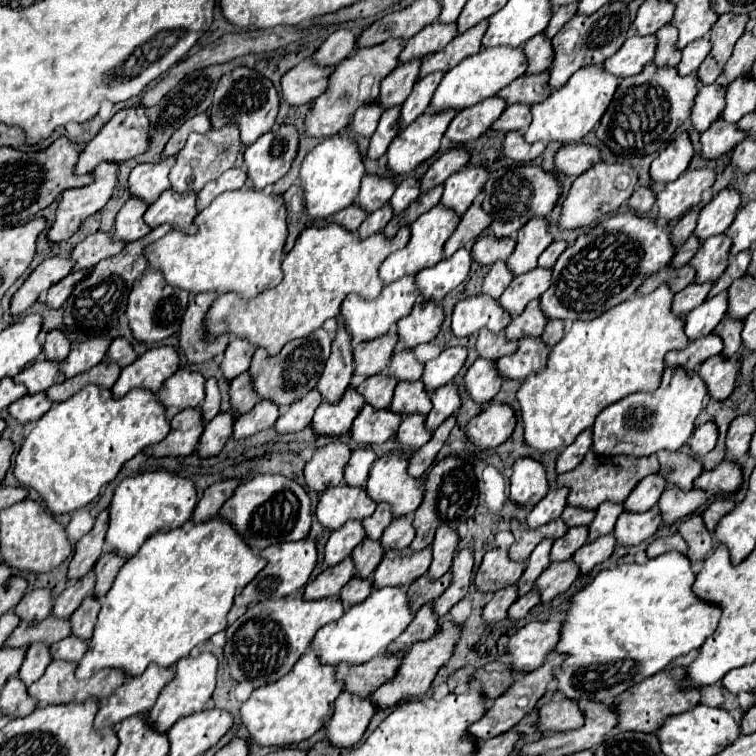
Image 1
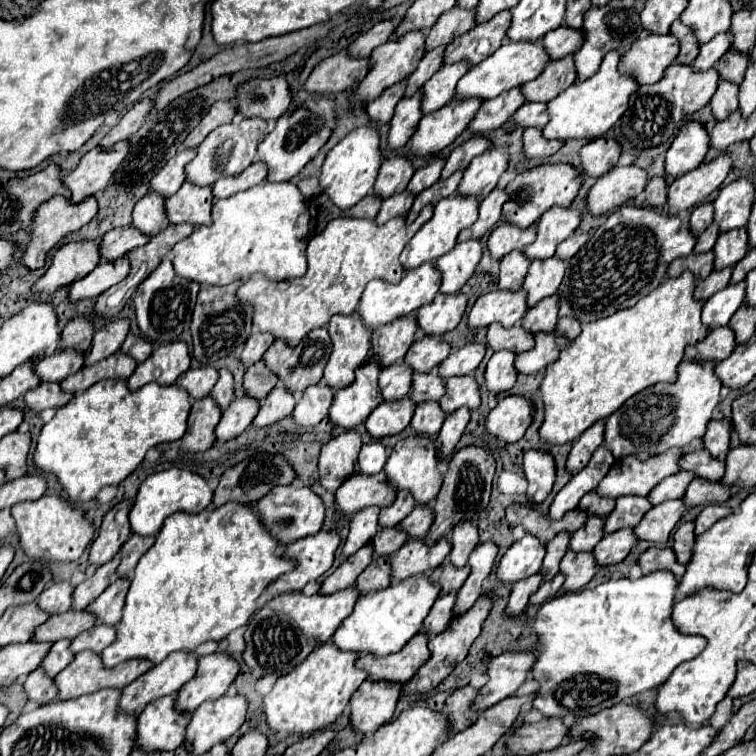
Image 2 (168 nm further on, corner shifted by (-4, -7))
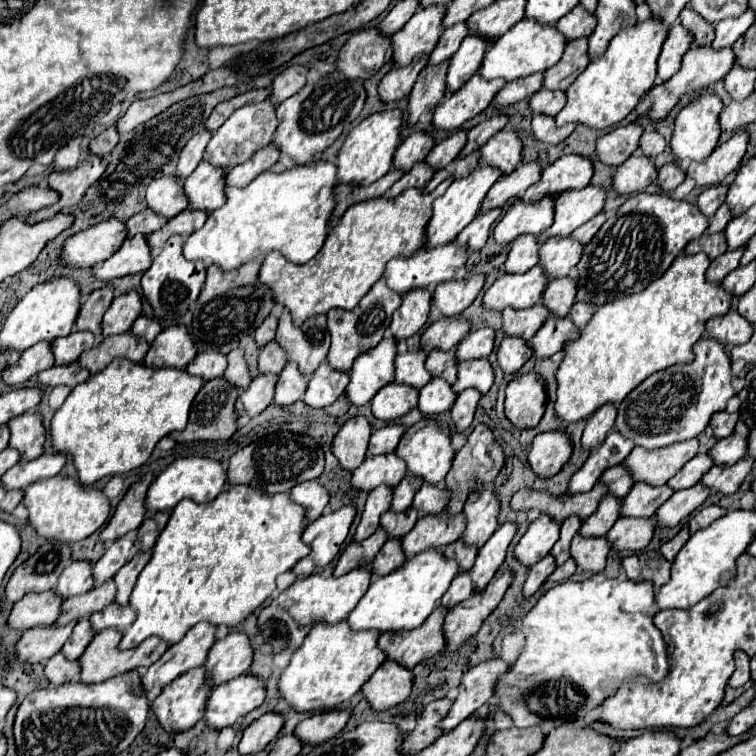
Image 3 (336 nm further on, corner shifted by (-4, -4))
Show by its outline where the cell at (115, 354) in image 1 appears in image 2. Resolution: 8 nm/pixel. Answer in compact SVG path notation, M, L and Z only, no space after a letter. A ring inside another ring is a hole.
M138 337L136 343L134 343L130 349L128 349L128 341L126 341L126 345L124 345L122 349L124 349L124 353L132 355L138 363L142 363L142 361L152 353L152 343L150 343L146 337Z

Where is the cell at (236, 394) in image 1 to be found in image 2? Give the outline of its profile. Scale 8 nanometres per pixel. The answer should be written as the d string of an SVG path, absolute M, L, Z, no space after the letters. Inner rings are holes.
M258 361L244 375L246 395L262 401L270 393L270 389L274 389L276 381L278 381L278 377L264 365L264 361Z

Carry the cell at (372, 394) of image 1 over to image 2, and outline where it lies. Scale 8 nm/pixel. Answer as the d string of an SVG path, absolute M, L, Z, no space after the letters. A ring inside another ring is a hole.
M398 361L390 367L384 367L380 373L380 391L388 401L396 401L408 395L412 387L412 367L404 361Z

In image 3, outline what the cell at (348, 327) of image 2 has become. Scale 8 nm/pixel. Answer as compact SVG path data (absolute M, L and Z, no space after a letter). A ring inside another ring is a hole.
M378 280L372 290L360 300L360 304L354 310L342 310L334 308L328 312L328 332L332 336L332 346L328 352L328 364L334 370L348 372L352 368L352 362L366 350L374 348L382 338L388 328L388 322L394 314L394 310L400 306L402 298L394 294L384 280Z

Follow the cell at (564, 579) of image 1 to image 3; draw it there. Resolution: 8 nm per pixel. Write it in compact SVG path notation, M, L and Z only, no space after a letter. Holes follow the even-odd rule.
M576 534L570 546L570 554L576 560L578 568L586 572L602 572L608 552L610 544L606 538L582 538Z

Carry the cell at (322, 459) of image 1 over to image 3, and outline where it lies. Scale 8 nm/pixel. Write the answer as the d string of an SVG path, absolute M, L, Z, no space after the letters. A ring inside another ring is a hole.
M362 416L350 418L340 428L340 432L332 442L332 454L340 462L342 470L354 470L364 462L370 434L372 434L372 428L368 420Z

